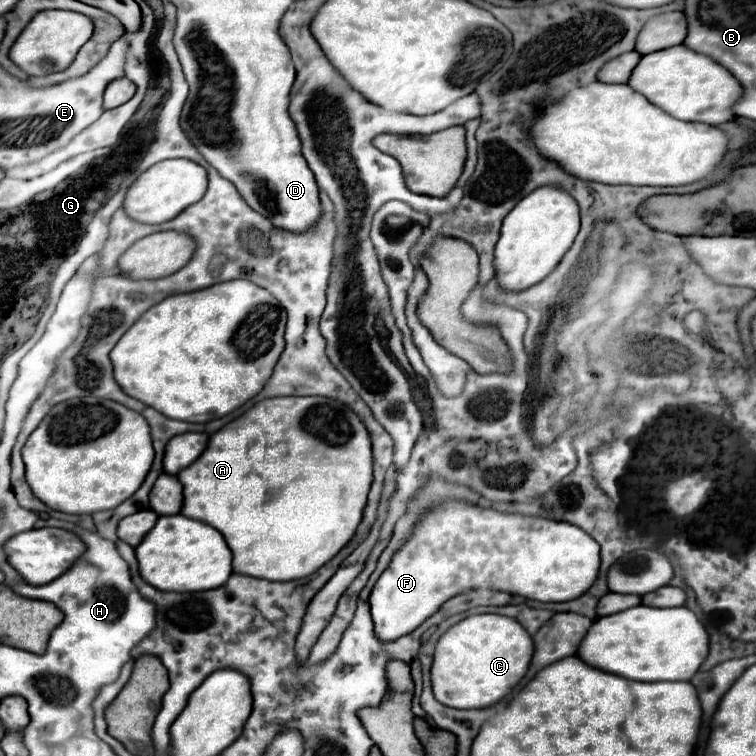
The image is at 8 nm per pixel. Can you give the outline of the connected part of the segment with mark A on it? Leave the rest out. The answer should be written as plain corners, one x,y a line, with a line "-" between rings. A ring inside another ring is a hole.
274,397
216,431
206,451
178,473
184,485
182,515
204,521
224,535
233,555
233,572
270,581
308,577
328,563
356,533
372,485
372,441
366,425
348,405
328,397
-
334,437
334,445
318,439

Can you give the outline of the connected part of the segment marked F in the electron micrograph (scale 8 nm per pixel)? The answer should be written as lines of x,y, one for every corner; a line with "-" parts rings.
446,501
416,523
412,537
398,553
394,553
388,569
376,581
370,593
374,633
382,643
396,641
420,627
420,623
434,615
450,597
478,587
506,591
542,603
572,601
584,595
596,583
598,569
600,545
580,527
550,519
546,521
538,517
498,513
494,509
480,509
462,501

